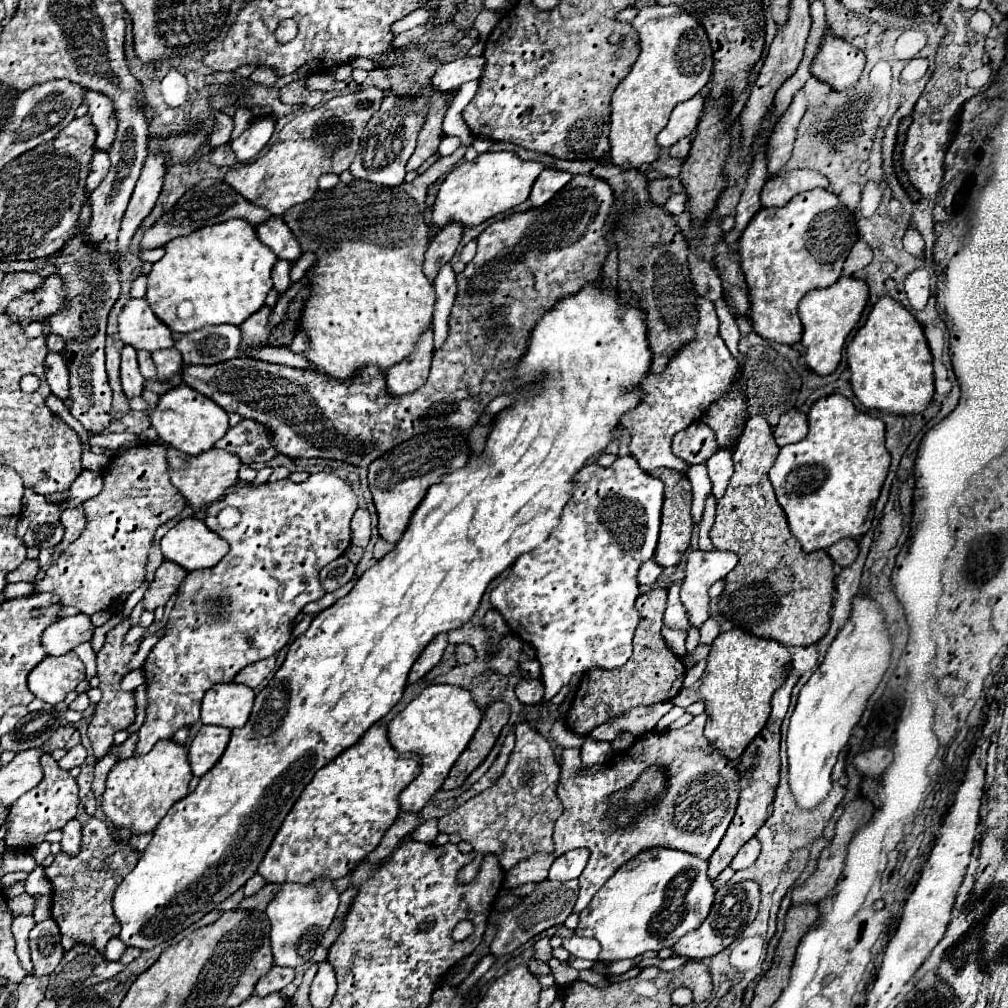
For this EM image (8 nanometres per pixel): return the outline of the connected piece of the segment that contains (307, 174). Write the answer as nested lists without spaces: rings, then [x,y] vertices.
[[[377,86],[361,88],[355,94],[343,94],[327,100],[321,108],[313,108],[295,116],[279,134],[271,150],[251,164],[225,174],[225,182],[233,186],[247,200],[257,206],[265,206],[275,216],[281,216],[287,208],[307,202],[319,190],[319,178],[323,174],[341,174],[349,170],[355,154],[361,148],[361,134],[375,112],[379,112],[385,100],[385,90]]]

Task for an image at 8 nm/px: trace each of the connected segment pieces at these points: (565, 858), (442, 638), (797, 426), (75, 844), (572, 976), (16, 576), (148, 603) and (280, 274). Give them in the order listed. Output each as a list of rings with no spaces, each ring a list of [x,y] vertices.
[[[575,848],[559,858],[549,868],[549,878],[551,880],[573,880],[579,878],[581,872],[585,870],[589,862],[589,852],[585,848]]]
[[[439,634],[439,638],[435,638],[435,642],[431,642],[431,646],[427,646],[427,650],[423,650],[423,654],[417,658],[415,666],[409,672],[407,682],[413,684],[421,680],[441,660],[445,646],[447,646],[447,634]]]
[[[789,410],[787,414],[783,414],[779,424],[775,426],[773,436],[779,446],[787,446],[787,444],[803,440],[807,436],[807,432],[809,432],[807,416],[799,410]]]
[[[69,820],[63,826],[63,840],[61,840],[61,850],[65,854],[75,856],[79,852],[79,844],[81,844],[81,824],[77,820]]]
[[[551,958],[549,961],[554,973],[554,980],[558,986],[565,987],[571,982],[578,979],[578,971],[576,969],[563,969],[559,960]]]
[[[25,560],[15,572],[9,572],[9,574],[7,574],[7,582],[21,582],[21,580],[31,582],[31,580],[35,578],[37,570],[39,570],[37,560]]]
[[[165,560],[157,572],[155,572],[155,580],[151,582],[151,586],[147,588],[145,596],[143,596],[143,606],[145,610],[155,610],[157,606],[163,606],[167,604],[167,600],[177,592],[179,584],[183,582],[187,570],[181,568],[179,564],[175,562],[169,562]]]
[[[277,260],[275,270],[273,270],[273,286],[275,286],[275,290],[277,290],[277,292],[281,292],[281,294],[291,286],[289,272],[291,272],[291,262]]]

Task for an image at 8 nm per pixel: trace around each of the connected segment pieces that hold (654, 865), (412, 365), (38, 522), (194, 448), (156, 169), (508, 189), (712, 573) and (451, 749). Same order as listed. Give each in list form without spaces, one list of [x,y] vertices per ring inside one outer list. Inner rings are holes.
[[[651,848],[625,862],[613,874],[613,878],[605,882],[605,886],[593,896],[589,906],[579,914],[579,926],[575,932],[579,936],[595,938],[601,944],[601,962],[635,958],[649,950],[659,952],[663,948],[671,948],[683,934],[699,928],[705,922],[715,902],[715,892],[717,890],[713,886],[713,880],[707,876],[707,862],[691,858],[691,854],[683,854],[679,850]]]
[[[427,330],[419,340],[419,350],[407,358],[407,362],[399,362],[399,366],[387,370],[387,394],[391,398],[401,398],[413,394],[427,382],[431,354],[433,352],[433,330]]]
[[[33,490],[23,494],[23,516],[29,518],[29,530],[23,536],[27,546],[53,548],[63,538],[63,526],[59,522],[59,506],[47,498],[39,498]]]
[[[181,384],[167,390],[159,398],[159,404],[151,414],[151,426],[169,446],[189,456],[197,456],[205,450],[211,450],[213,444],[225,436],[225,432],[229,430],[229,418],[227,412],[221,410],[221,406],[211,402],[211,398],[203,398],[203,394],[199,394],[197,390],[191,390],[187,384]]]
[[[149,154],[147,162],[145,162],[145,166],[141,170],[139,182],[135,186],[135,192],[131,196],[131,202],[129,202],[127,210],[125,210],[123,222],[121,222],[119,256],[125,256],[137,228],[143,224],[143,220],[155,208],[155,204],[159,200],[159,194],[163,190],[163,180],[165,180],[163,158],[159,158],[159,154]]]
[[[485,152],[471,162],[455,166],[443,180],[435,206],[433,224],[443,228],[451,222],[461,222],[463,226],[477,226],[499,212],[507,212],[529,198],[531,186],[543,172],[543,162],[521,160],[511,152]]]
[[[693,550],[685,566],[685,578],[681,580],[681,602],[687,608],[691,626],[699,628],[709,618],[707,590],[713,582],[727,576],[737,564],[737,556],[731,550]]]
[[[431,684],[417,698],[413,698],[387,726],[389,742],[399,752],[419,752],[421,774],[401,792],[401,810],[417,812],[429,798],[441,788],[451,766],[467,748],[477,726],[481,722],[481,708],[473,700],[471,692],[451,684]]]

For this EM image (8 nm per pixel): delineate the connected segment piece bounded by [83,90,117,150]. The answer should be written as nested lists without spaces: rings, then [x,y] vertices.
[[[87,90],[83,94],[83,104],[89,108],[89,116],[97,128],[97,148],[107,150],[111,146],[111,138],[115,138],[115,116],[111,110],[111,102],[103,98],[103,94],[95,94],[93,90]]]

